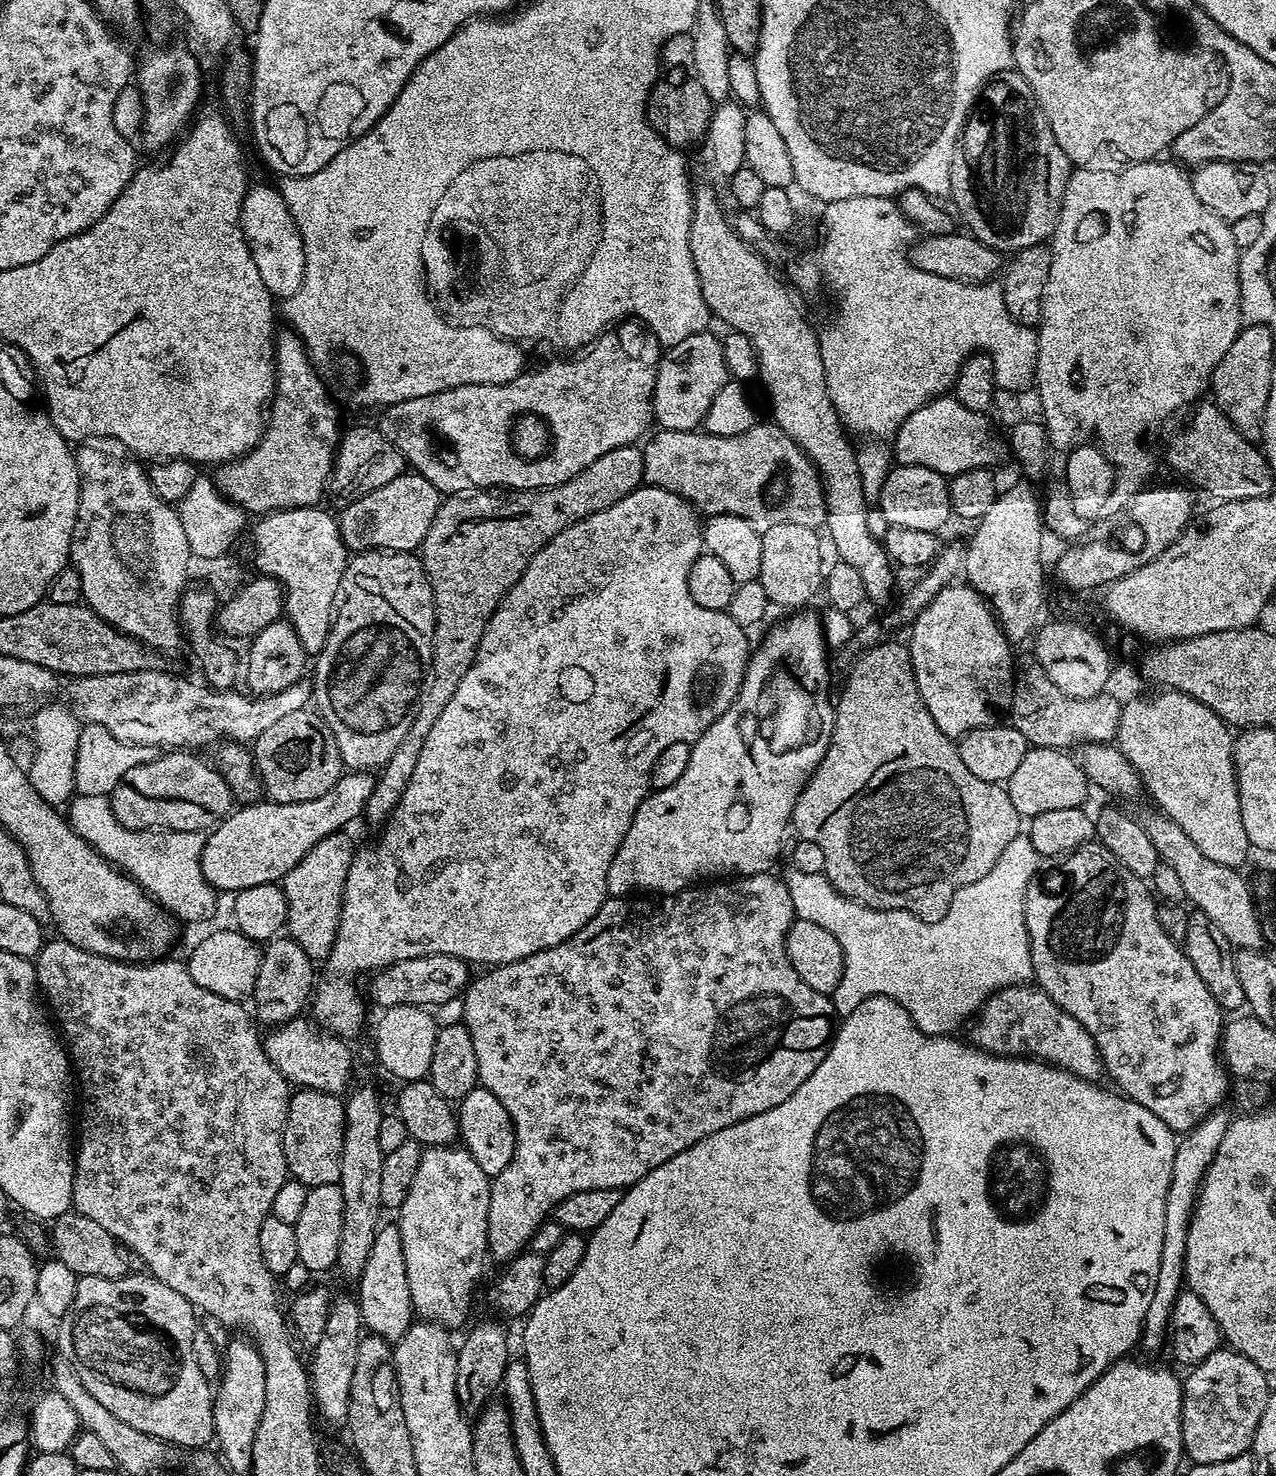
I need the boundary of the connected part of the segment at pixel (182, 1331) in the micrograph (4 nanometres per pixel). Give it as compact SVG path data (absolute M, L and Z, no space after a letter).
M129 1274L117 1280L79 1277L74 1306L58 1320L60 1333L56 1336L56 1344L60 1347L57 1348L59 1355L68 1359L78 1378L82 1378L85 1390L98 1398L114 1418L177 1449L207 1449L216 1435L212 1409L214 1388L202 1370L198 1370L198 1362L194 1362L192 1343L198 1331L197 1309L182 1298L178 1290L170 1290L170 1286L158 1282L150 1274L143 1275Z

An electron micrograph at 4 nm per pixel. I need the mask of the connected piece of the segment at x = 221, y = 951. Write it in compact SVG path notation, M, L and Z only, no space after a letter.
M235 927L220 928L209 936L204 936L196 944L196 949L186 956L190 970L190 978L198 982L210 994L222 994L222 998L247 1001L254 990L254 982L258 978L261 945L242 934Z

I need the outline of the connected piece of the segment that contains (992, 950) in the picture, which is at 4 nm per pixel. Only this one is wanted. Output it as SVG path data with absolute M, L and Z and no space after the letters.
M1021 834L1014 838L1014 842L1010 842L1010 846L1006 846L1006 850L1002 850L1002 858L998 858L998 862L994 862L994 870L990 870L990 874L986 874L982 878L978 878L978 882L970 882L966 886L962 886L958 890L958 894L954 894L954 898L950 902L950 910L947 914L942 917L938 922L934 922L931 924L930 922L922 922L917 916L914 914L910 914L909 912L903 912L902 910L886 910L885 912L881 908L868 908L865 904L859 904L858 901L850 899L848 896L843 896L840 891L828 881L827 876L824 875L823 872L819 872L818 874L802 874L802 870L798 870L797 868L792 868L789 871L789 876L785 875L783 877L784 885L786 886L786 890L790 890L790 900L792 905L794 906L794 910L796 911L795 919L805 920L806 922L818 922L818 926L822 926L825 930L830 930L830 934L834 934L834 938L838 938L838 946L842 946L842 954L844 955L844 969L842 970L842 982L838 982L838 986L833 990L831 998L832 1005L836 1008L837 1017L843 1018L845 1016L849 1016L856 1007L863 1002L866 998L870 998L871 996L885 996L886 998L890 998L891 1000L897 1000L899 1004L901 1004L906 1010L906 1014L910 1014L910 1018L914 1022L914 1026L918 1026L918 1030L922 1030L925 1032L927 1036L947 1036L949 1034L955 1033L955 1028L959 1026L959 1024L967 1025L969 1023L970 1018L975 1017L976 1013L979 1012L980 1007L983 1006L990 999L993 994L995 994L998 990L1002 990L1003 988L1009 988L1010 986L1014 986L1015 984L1028 984L1029 981L1033 979L1032 975L1032 947L1030 946L1030 942L1028 941L1028 931L1026 930L1026 918L1024 917L1024 899L1026 898L1026 886L1030 882L1030 878L1036 872L1036 869L1041 867L1042 858L1037 852L1034 850L1034 846L1028 840L1027 835Z

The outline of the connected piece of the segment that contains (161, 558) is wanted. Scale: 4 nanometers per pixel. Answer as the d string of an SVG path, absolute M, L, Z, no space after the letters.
M92 446L77 447L74 452L80 475L80 501L70 553L71 567L76 568L82 578L83 603L120 632L169 654L179 646L180 640L182 644L180 595L189 587L188 563L194 560L179 514L173 505L154 494L143 463L88 447Z

